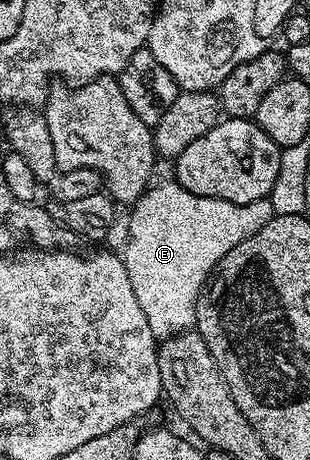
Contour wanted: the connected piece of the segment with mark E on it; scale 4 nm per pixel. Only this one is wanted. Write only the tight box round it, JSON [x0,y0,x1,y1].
[124,182,275,338]

